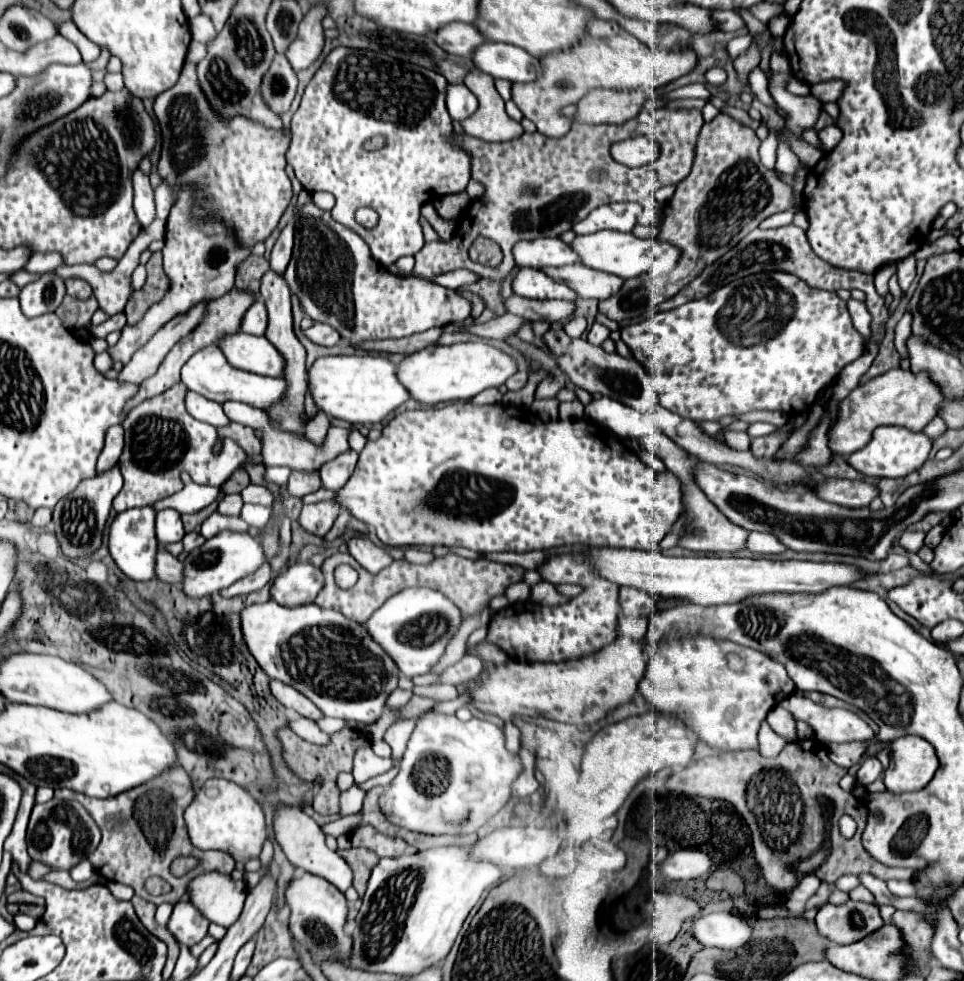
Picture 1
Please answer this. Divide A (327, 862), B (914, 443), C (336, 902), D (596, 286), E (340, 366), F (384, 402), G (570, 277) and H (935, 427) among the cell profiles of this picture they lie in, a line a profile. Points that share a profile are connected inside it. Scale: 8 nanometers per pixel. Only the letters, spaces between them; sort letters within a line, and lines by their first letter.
A
B
C
D G
E F
H

